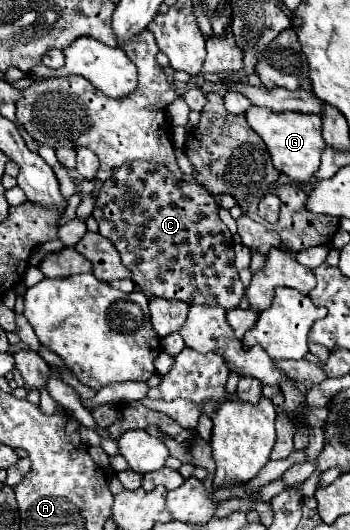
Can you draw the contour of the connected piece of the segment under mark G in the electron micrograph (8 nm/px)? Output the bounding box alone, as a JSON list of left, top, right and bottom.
[246,106,324,182]

